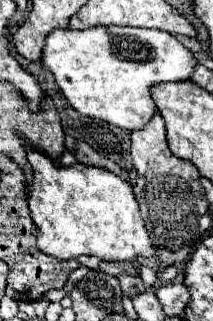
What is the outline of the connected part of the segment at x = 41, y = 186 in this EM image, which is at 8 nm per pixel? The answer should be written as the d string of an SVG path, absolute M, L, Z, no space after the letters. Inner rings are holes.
M31 148L27 150L27 160L35 174L27 202L39 228L37 248L43 254L59 260L97 256L105 262L135 262L139 256L149 258L155 254L129 182L95 166L57 168L45 154Z

